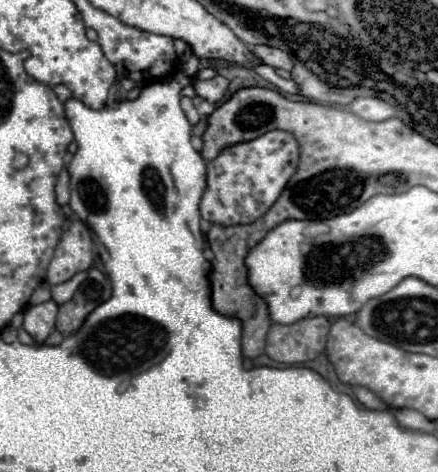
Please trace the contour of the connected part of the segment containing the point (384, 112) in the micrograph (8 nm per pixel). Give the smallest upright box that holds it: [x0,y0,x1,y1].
[347,98,393,120]

